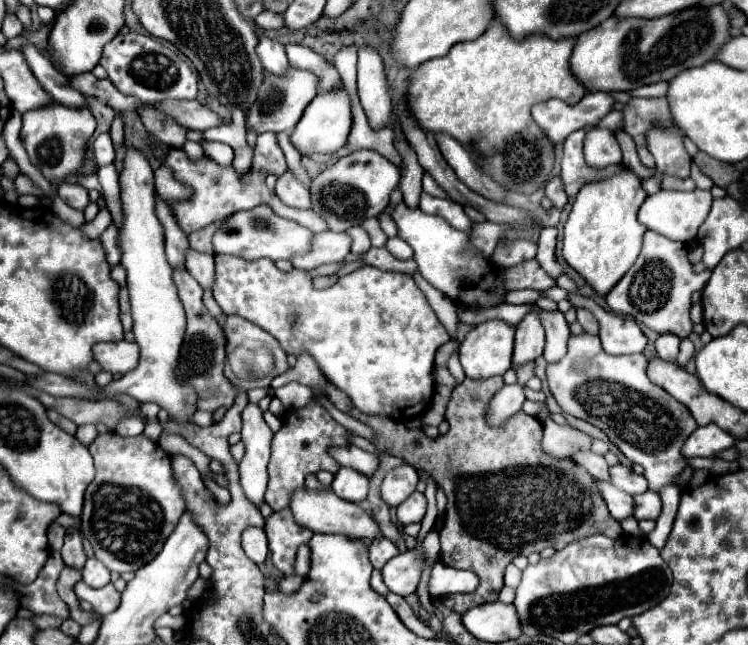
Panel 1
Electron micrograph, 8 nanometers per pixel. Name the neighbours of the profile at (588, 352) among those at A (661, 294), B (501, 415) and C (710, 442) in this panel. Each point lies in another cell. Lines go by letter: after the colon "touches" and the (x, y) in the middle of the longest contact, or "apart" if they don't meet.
A: apart
B: apart
C: touches (684, 442)

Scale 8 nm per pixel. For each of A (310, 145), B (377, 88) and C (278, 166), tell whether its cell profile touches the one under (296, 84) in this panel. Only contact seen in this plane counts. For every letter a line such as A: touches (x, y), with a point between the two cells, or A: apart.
A: touches (303, 113)
B: apart
C: touches (266, 132)

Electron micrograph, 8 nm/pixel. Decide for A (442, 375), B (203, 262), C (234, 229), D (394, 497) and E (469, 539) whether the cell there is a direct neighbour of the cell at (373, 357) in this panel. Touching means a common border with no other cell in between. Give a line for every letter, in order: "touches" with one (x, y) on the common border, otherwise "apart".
A: touches (432, 376)
B: touches (214, 272)
C: touches (243, 257)
D: apart
E: touches (359, 409)

